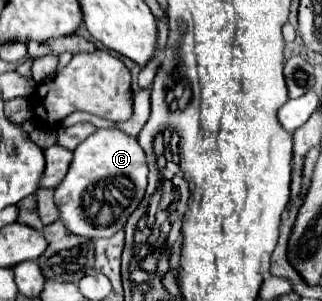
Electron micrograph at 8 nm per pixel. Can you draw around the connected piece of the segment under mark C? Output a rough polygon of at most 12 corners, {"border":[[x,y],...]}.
{"border":[[138,138],[78,144],[54,200],[70,232],[108,238],[148,186]]}

